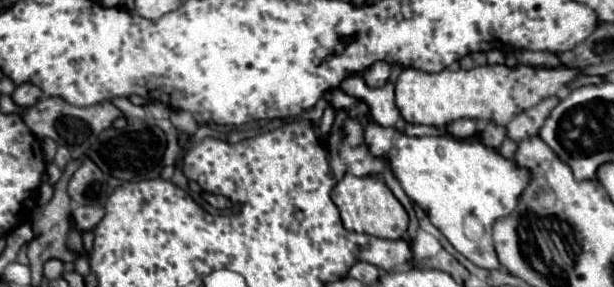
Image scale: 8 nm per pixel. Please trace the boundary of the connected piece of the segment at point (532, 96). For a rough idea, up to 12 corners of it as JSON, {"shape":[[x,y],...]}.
{"shape":[[517,65],[403,69],[395,105],[413,125],[507,125],[577,71]]}

